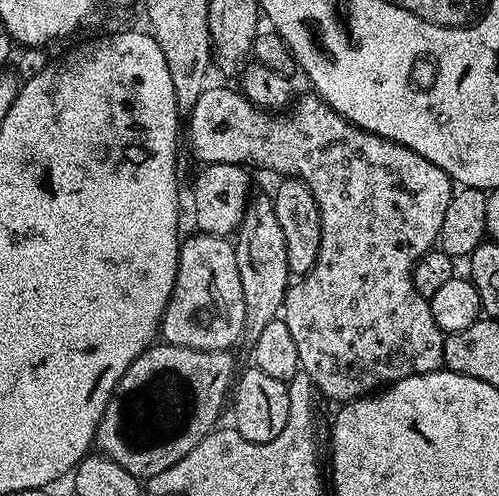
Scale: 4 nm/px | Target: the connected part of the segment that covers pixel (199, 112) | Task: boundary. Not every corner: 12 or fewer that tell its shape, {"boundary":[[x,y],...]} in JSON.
{"boundary":[[219,85],[191,158],[302,180],[320,252],[282,308],[343,405],[444,367],[412,270],[452,178],[315,93]]}

